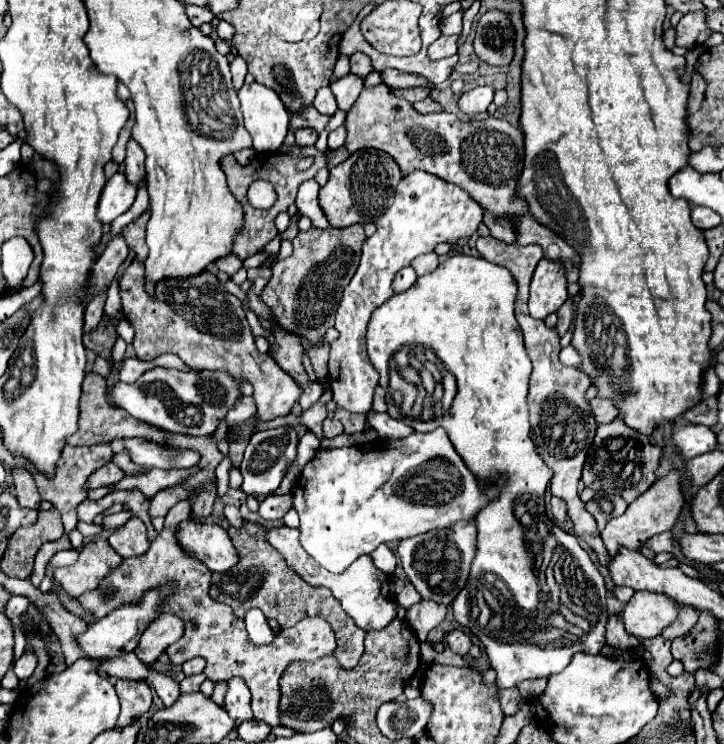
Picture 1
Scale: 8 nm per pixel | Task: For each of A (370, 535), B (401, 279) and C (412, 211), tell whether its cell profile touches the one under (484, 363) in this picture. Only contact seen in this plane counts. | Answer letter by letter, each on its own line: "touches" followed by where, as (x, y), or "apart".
A: touches (470, 471)
B: touches (409, 288)
C: touches (366, 333)

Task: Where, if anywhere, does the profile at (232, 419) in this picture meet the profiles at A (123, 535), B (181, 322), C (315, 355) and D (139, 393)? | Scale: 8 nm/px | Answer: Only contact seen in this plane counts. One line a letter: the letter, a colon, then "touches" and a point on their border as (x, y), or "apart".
A: apart
B: touches (255, 405)
C: apart
D: touches (232, 406)

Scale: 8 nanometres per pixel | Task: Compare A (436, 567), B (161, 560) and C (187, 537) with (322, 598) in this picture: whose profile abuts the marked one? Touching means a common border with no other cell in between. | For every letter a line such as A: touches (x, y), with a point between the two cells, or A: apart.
A: apart
B: touches (320, 618)
C: touches (236, 554)

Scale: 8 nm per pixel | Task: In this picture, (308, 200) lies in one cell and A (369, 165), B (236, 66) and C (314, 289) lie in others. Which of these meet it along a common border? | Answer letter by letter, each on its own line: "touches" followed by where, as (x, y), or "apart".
A: touches (322, 209)
B: apart
C: touches (321, 228)

